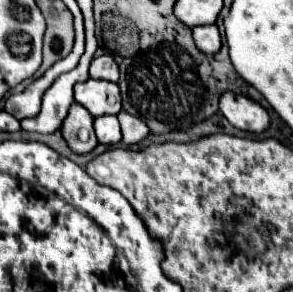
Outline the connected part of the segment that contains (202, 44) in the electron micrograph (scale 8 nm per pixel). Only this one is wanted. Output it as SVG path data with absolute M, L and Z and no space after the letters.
M210 24L210 26L196 26L192 28L192 36L194 36L194 42L196 42L196 48L202 52L202 54L216 54L220 50L220 32L216 28L216 24Z

